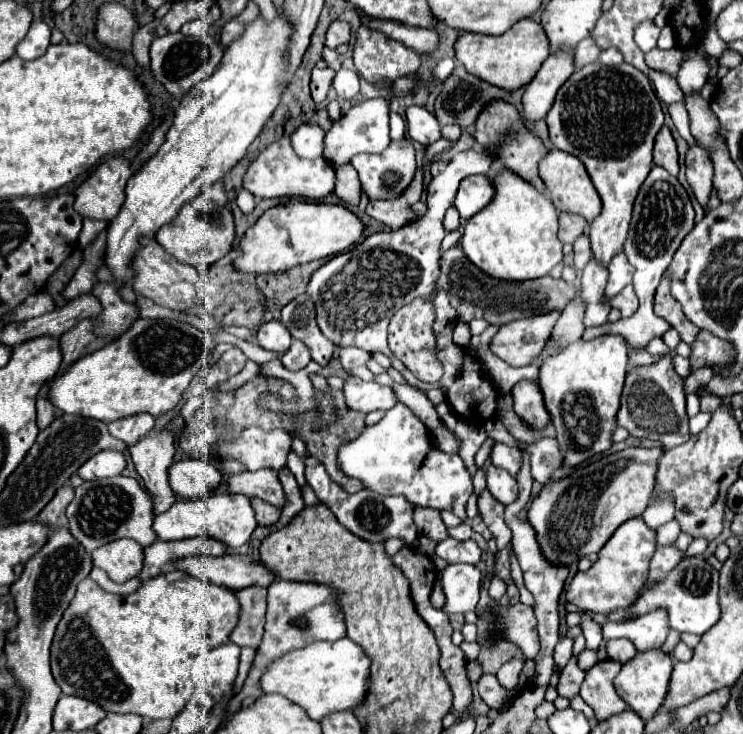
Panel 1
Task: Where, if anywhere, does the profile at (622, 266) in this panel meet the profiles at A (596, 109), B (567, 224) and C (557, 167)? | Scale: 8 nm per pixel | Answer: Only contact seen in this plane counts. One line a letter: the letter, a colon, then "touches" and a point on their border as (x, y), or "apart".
A: touches (612, 257)
B: apart
C: apart

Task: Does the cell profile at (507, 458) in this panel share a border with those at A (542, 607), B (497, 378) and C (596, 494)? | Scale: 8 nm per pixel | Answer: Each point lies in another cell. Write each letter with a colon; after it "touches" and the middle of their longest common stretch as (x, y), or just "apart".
A: touches (520, 460)
B: apart
C: apart

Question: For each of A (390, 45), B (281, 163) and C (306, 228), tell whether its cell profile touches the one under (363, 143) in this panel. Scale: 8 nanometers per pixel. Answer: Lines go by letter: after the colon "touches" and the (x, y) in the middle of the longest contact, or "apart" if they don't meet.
A: touches (403, 75)
B: touches (327, 160)
C: apart

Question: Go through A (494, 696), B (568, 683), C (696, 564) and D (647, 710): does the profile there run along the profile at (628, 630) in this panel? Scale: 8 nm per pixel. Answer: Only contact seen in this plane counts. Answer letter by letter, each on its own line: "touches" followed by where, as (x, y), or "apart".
A: apart
B: apart
C: touches (654, 609)
D: touches (649, 649)

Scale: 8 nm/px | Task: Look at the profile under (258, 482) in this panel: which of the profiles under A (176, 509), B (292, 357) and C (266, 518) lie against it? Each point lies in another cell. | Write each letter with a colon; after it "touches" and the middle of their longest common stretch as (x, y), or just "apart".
A: touches (239, 493)
B: apart
C: touches (266, 501)

